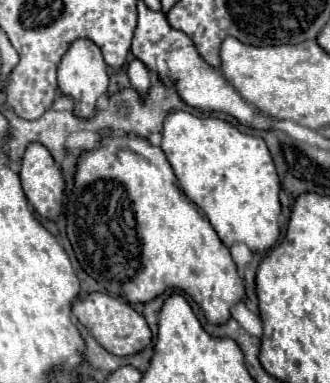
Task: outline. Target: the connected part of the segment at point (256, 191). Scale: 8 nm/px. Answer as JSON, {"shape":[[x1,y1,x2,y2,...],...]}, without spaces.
{"shape":[[170,111,162,127,162,151,166,153,182,191,206,213,214,231,226,247,232,243,246,243,250,251,268,251,278,239,280,215,280,181,262,137,238,131,228,121,218,117,196,117,188,111]]}

